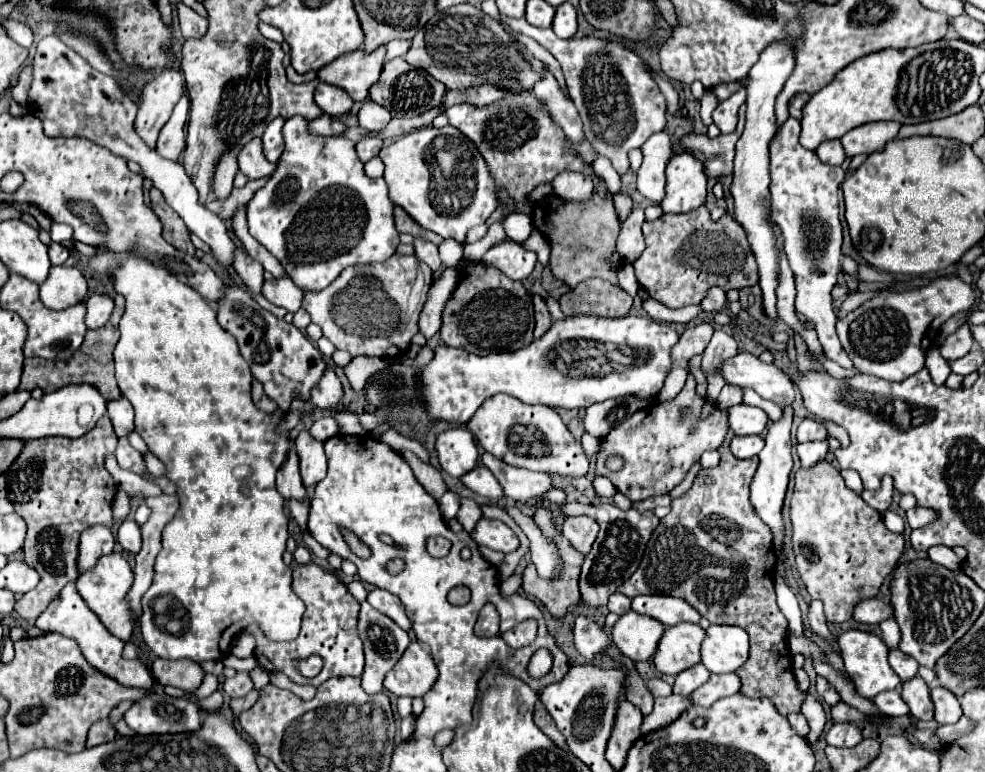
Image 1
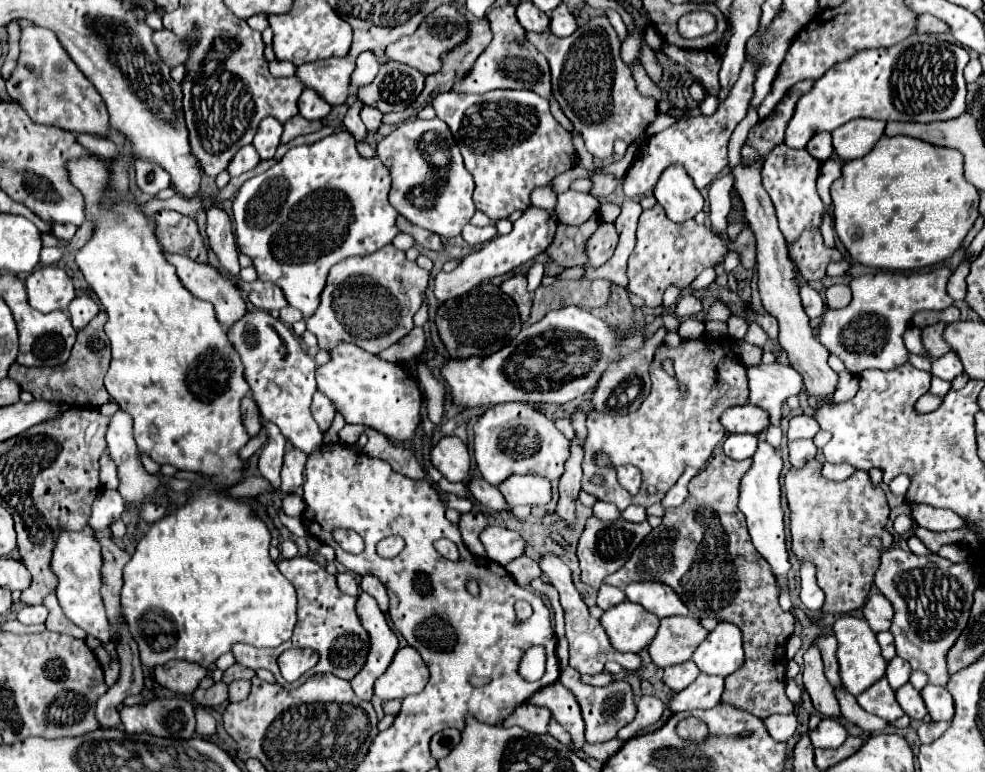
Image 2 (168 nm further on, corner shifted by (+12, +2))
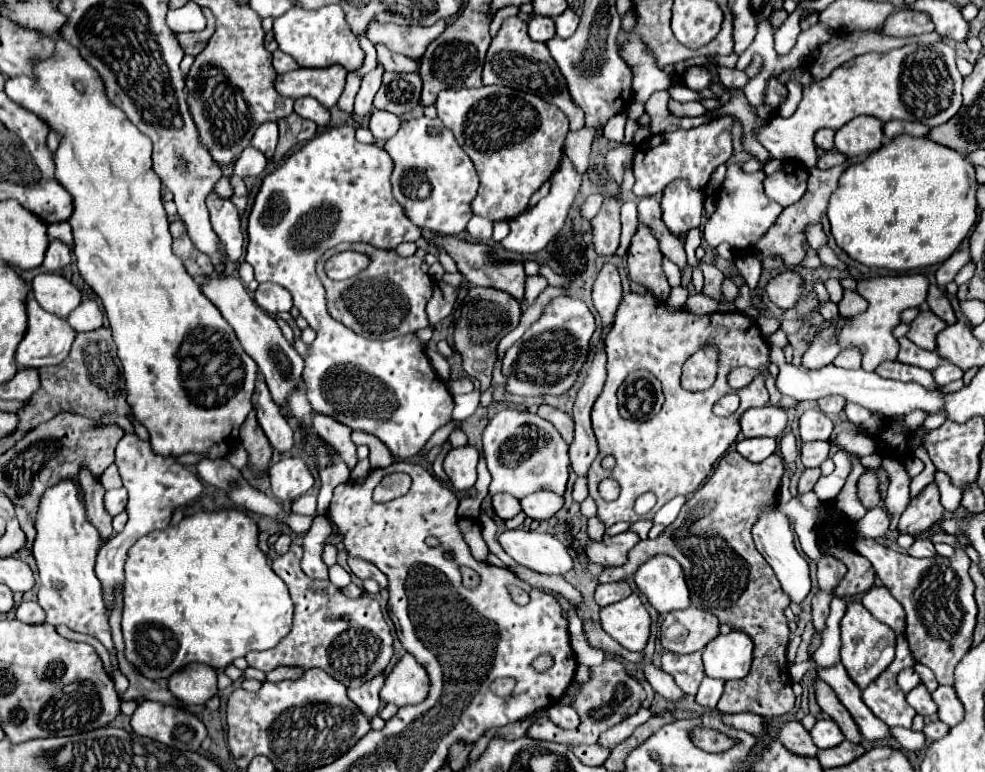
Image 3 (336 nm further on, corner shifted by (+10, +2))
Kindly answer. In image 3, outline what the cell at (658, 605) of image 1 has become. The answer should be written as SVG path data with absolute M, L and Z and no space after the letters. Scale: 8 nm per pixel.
M655 555L647 563L643 563L639 567L639 571L635 573L635 583L647 595L649 603L657 609L657 613L669 613L669 611L677 611L677 609L687 609L691 605L689 587L685 583L683 567L669 555Z

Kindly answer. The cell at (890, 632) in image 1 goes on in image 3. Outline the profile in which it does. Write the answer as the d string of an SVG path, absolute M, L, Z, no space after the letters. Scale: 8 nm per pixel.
M903 635L897 637L897 655L895 661L877 677L865 691L865 705L889 727L911 727L915 709L905 701L905 693L897 685L897 673L905 667L913 667L915 659L909 651L909 645Z

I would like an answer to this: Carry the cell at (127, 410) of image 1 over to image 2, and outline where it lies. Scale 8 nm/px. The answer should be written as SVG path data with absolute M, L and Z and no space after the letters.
M117 411L111 415L109 427L107 427L107 445L109 453L115 459L119 467L119 493L127 503L139 505L147 495L155 493L159 487L159 479L155 475L149 475L137 455L137 445L133 439L133 421L131 415L125 411Z

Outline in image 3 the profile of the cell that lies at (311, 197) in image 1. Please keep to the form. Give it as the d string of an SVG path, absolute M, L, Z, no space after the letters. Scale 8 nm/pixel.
M351 125L329 129L313 141L307 141L299 151L285 159L273 173L269 173L259 189L255 205L249 215L249 247L247 261L255 269L255 279L259 283L277 283L293 295L295 307L307 319L309 327L315 329L317 339L311 343L305 355L303 379L307 385L307 401L313 413L333 417L335 421L371 433L379 437L393 457L409 459L419 453L419 449L429 441L429 437L453 417L453 397L445 383L433 371L429 357L425 355L425 343L419 341L415 333L405 333L389 341L373 341L361 337L347 329L343 323L331 319L325 309L325 289L315 275L317 259L331 247L343 241L363 241L375 249L395 249L403 241L417 241L423 233L395 201L389 185L389 173L393 171L391 157L375 143L365 145L355 139L355 129Z

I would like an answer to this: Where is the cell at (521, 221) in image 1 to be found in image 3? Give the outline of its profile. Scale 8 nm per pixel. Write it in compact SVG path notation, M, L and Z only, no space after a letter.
M497 221L495 229L493 229L493 235L491 235L491 241L501 243L507 235L509 235L509 221Z

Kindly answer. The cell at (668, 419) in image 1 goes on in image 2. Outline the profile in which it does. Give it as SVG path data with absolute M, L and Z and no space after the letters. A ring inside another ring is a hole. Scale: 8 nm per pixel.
M691 339L691 341L683 341L677 349L671 349L667 345L659 345L657 353L655 353L655 359L651 363L651 377L653 377L653 391L651 395L641 403L639 411L637 413L631 413L627 417L611 417L611 415L603 415L603 413L595 413L595 411L589 411L587 415L587 439L583 443L583 451L585 451L585 459L583 459L583 489L591 495L595 495L597 499L601 501L609 501L613 505L617 505L619 511L623 511L627 505L643 505L643 507L649 507L657 501L661 501L665 497L665 493L677 483L677 479L681 477L683 469L687 465L691 467L703 467L713 449L717 447L719 441L725 439L725 429L723 425L719 423L719 417L725 409L729 407L735 407L735 405L743 405L747 403L747 375L745 375L745 369L743 369L743 363L735 357L735 353L731 351L731 341L729 339ZM665 359L671 359L673 361L673 367L675 367L675 377L669 377L663 369L663 361ZM677 381L681 381L685 387L687 387L687 395L681 397L679 389L677 389ZM597 453L607 453L611 457L611 463L615 467L619 465L635 465L637 469L641 469L643 473L643 485L639 489L639 493L633 497L629 495L629 491L625 491L619 481L617 481L617 473L615 469L601 469L593 463L593 457ZM599 475L603 479L601 485L593 483L593 477ZM653 485L657 487L657 493L655 495L649 495L647 493L647 487Z

